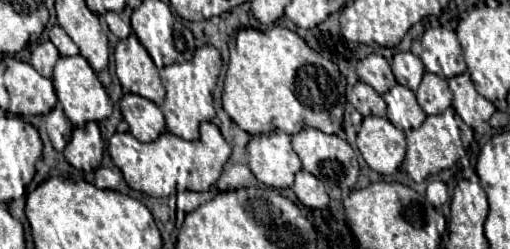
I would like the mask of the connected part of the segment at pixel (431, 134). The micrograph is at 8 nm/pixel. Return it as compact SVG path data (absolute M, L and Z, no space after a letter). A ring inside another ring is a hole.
M447 108L443 114L427 116L421 128L407 134L407 156L405 170L415 182L423 182L427 176L451 168L462 158L473 140L473 129L467 126L453 108Z

